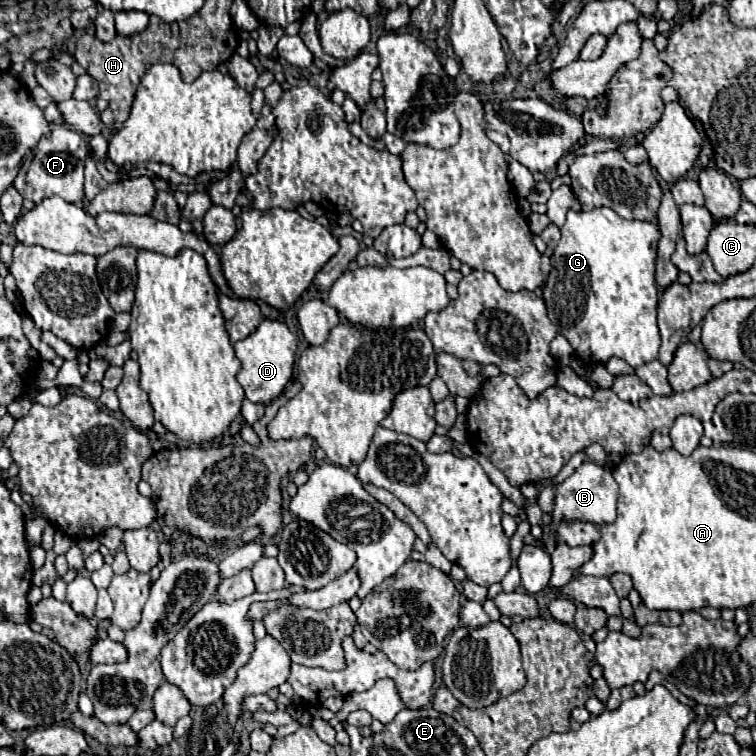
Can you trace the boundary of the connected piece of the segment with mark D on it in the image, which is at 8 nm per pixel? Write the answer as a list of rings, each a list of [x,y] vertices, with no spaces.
[[[263,320],[253,334],[249,334],[245,340],[239,340],[235,344],[235,354],[241,360],[241,372],[237,374],[237,382],[243,386],[247,400],[259,404],[269,404],[271,400],[275,400],[293,376],[295,352],[297,340],[289,332],[285,322],[279,320]]]

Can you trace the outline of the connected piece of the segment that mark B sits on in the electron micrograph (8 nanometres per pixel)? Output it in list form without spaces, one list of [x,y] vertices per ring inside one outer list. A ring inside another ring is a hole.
[[[583,462],[565,482],[561,482],[557,486],[555,512],[551,514],[553,522],[557,524],[561,518],[567,518],[567,520],[593,522],[597,526],[611,524],[611,522],[615,522],[617,490],[619,490],[619,486],[615,484],[609,468],[601,468],[601,466],[593,464],[593,462]]]

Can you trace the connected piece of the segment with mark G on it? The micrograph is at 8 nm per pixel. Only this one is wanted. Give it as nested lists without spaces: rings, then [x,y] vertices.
[[[611,208],[567,212],[561,240],[551,256],[553,270],[545,280],[543,300],[557,334],[569,340],[583,364],[605,364],[617,356],[637,368],[657,358],[661,346],[655,288],[659,236],[657,224],[623,220]]]

